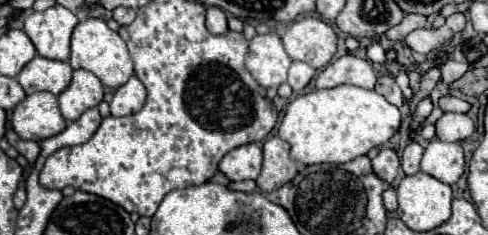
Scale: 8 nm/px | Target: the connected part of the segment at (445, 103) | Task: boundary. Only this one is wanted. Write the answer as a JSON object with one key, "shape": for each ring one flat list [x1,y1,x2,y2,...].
{"shape":[[442,98,440,100,440,108,444,110,444,112,462,112,462,114,466,114,468,110,470,110,470,104,466,102,466,100,462,100,462,98]]}

